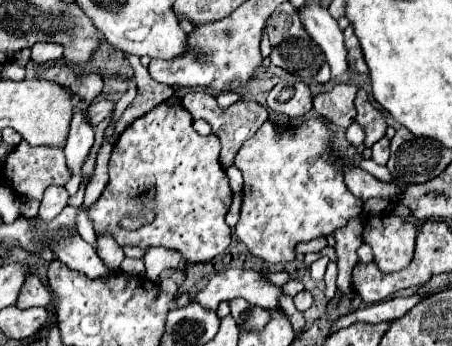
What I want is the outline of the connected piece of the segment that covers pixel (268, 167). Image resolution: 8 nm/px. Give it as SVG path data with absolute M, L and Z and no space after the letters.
M322 117L281 133L272 121L264 121L254 137L244 141L234 159L234 167L244 175L242 213L234 231L254 257L270 263L292 261L296 243L334 235L362 213L364 203L342 181L342 165L354 165L354 161L336 155L330 149L332 143L334 131Z

